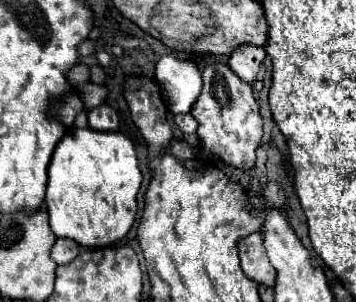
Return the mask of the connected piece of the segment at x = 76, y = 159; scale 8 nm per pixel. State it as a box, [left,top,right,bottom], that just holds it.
[46,128,142,248]

